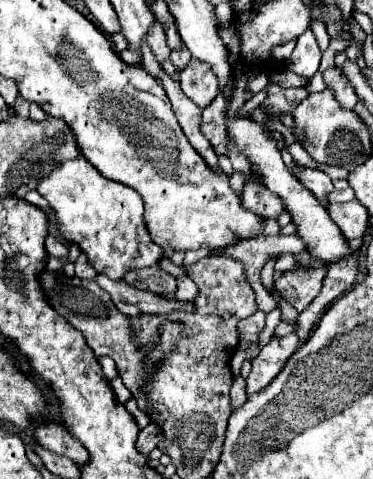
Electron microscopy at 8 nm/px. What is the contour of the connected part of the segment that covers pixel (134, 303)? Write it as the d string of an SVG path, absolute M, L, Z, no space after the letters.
M97 274L95 282L105 288L115 304L117 310L121 310L127 316L133 314L143 314L143 312L171 312L171 310L185 310L191 312L193 304L191 302L169 302L157 294L151 294L147 290L137 290L129 286L127 282L113 282L111 278L105 278Z

